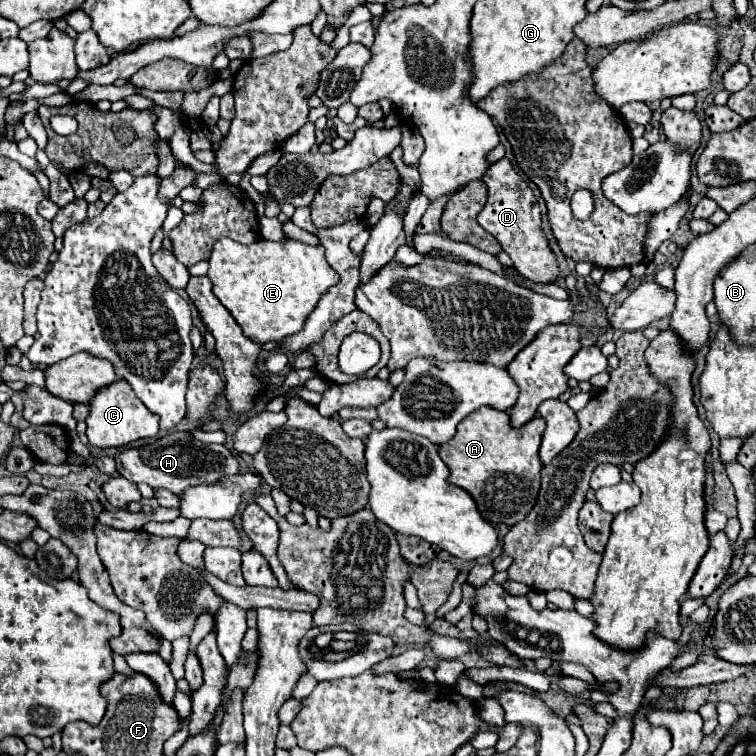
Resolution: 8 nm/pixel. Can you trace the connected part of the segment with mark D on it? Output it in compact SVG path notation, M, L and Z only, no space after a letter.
M502 157L500 161L488 167L482 181L488 187L488 201L478 215L478 223L498 239L502 249L510 255L516 265L516 271L536 283L554 283L560 279L560 271L556 265L554 251L548 245L546 235L540 227L540 207L532 189L524 183L524 179L512 169L510 161Z

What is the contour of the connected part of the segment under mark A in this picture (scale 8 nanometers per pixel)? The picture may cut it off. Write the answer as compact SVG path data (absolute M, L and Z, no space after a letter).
M480 407L472 411L458 427L456 435L438 447L442 461L448 465L448 481L462 487L472 495L480 515L494 527L520 523L536 503L540 489L542 461L538 447L546 421L542 417L530 419L520 429L510 425L508 413L492 407Z

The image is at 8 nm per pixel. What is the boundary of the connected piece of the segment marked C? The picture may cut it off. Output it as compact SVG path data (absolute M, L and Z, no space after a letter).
M122 379L96 391L96 395L90 401L90 413L86 417L86 425L88 425L86 429L88 441L98 449L124 447L130 441L154 437L158 433L158 417L150 413L140 399L134 397L130 385Z

